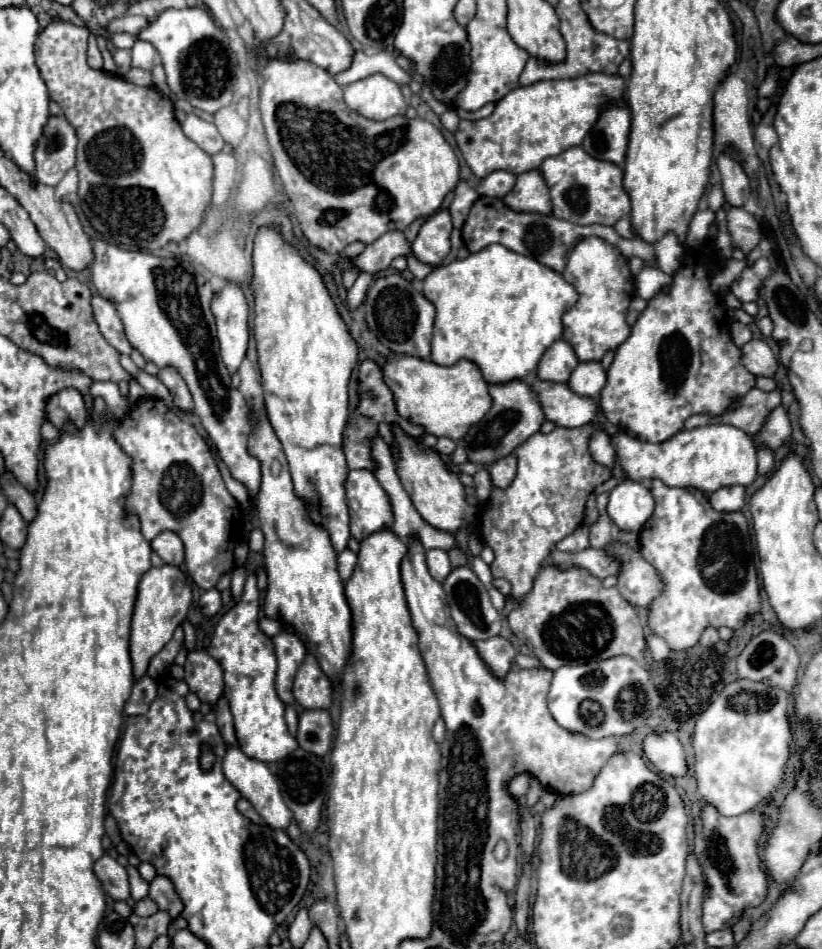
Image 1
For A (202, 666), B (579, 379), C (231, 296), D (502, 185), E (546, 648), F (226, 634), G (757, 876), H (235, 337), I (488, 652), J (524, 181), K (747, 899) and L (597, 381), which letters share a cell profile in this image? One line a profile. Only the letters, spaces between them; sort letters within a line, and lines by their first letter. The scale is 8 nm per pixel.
A
B L
C H
D
E
F
G K
I
J

